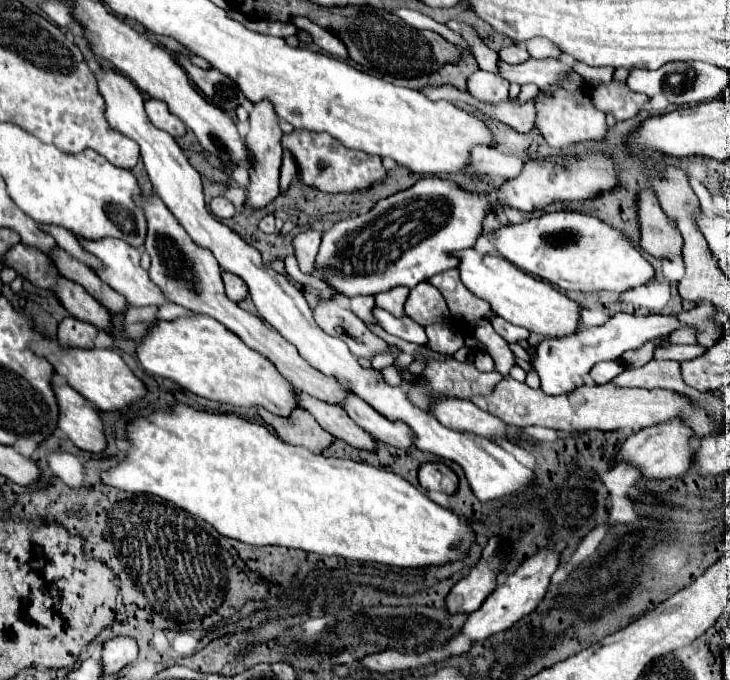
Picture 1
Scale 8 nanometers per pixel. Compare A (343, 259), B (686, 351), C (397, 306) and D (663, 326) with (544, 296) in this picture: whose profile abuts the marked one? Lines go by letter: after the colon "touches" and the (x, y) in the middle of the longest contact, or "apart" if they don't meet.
A: touches (459, 257)
B: apart
C: apart
D: touches (564, 336)

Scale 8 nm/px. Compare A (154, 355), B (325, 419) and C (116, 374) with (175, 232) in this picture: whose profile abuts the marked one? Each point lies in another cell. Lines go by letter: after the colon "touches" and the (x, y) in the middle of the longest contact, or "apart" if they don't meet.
A: touches (251, 348)
B: touches (319, 399)
C: apart

